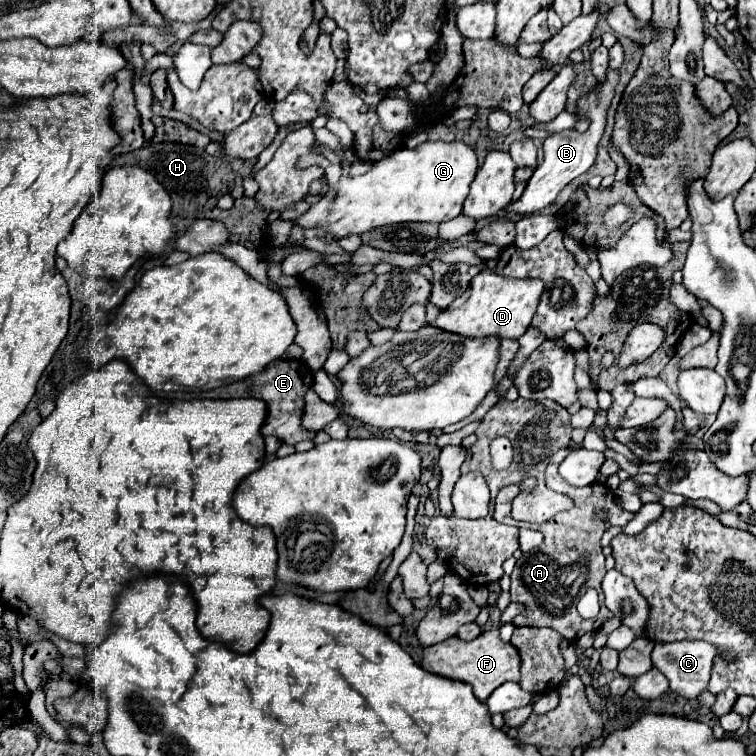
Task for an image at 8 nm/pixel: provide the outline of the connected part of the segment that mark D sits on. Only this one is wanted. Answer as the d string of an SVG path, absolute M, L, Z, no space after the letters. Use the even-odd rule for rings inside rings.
M483 269L471 283L471 297L459 309L445 309L431 321L433 327L451 331L463 337L497 337L519 339L531 325L531 317L539 305L543 283L541 279L505 279Z

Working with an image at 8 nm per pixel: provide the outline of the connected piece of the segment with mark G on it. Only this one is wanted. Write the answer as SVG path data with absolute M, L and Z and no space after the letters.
M425 141L415 149L397 149L375 163L365 175L349 177L343 173L329 215L317 225L317 229L325 233L325 241L339 241L347 235L363 235L393 223L451 221L461 213L475 175L477 157L473 149L461 141Z

